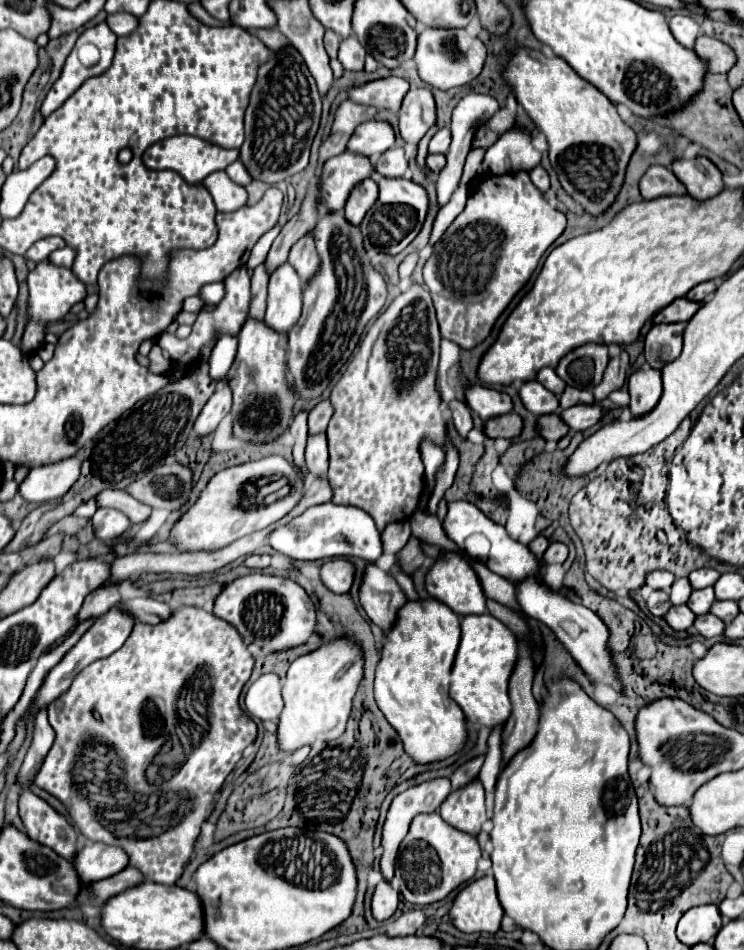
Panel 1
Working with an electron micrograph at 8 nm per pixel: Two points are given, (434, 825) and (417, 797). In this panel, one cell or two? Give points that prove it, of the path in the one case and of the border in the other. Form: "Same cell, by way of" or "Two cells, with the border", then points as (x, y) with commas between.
Two cells, with the border (394, 880), (397, 855), (404, 838), (408, 835), (413, 817), (439, 811)

